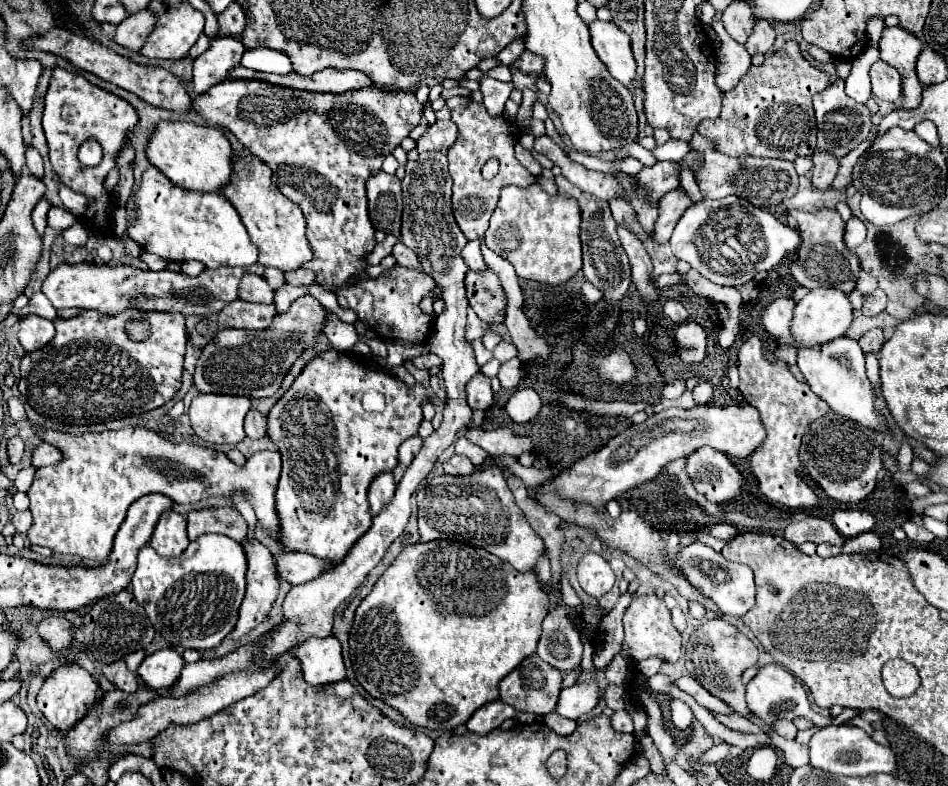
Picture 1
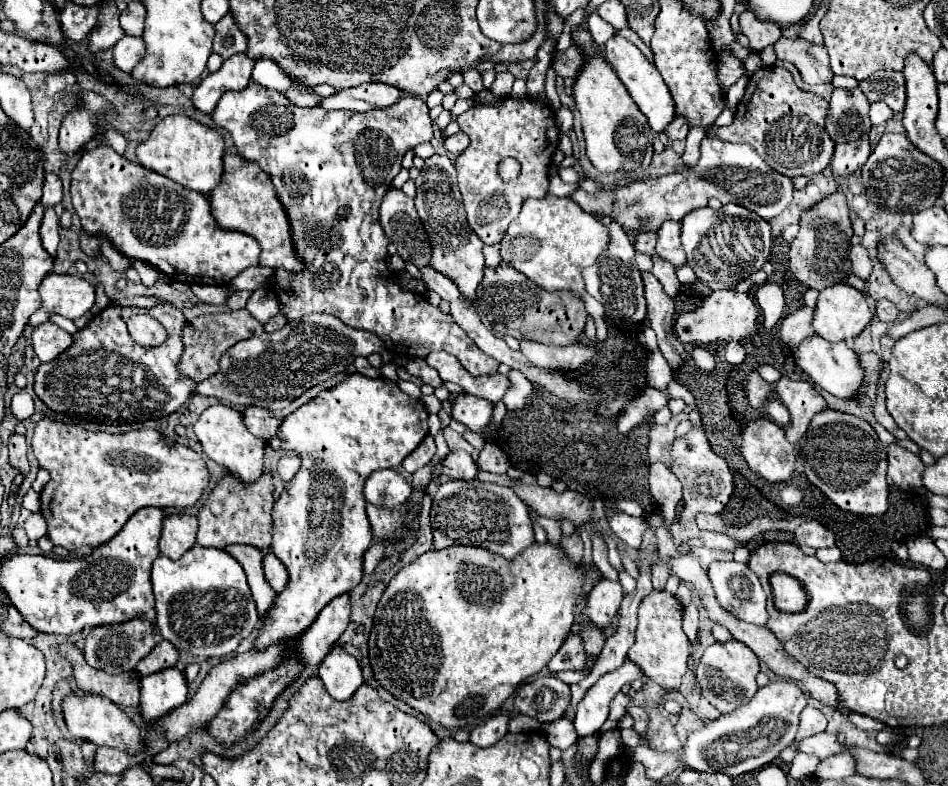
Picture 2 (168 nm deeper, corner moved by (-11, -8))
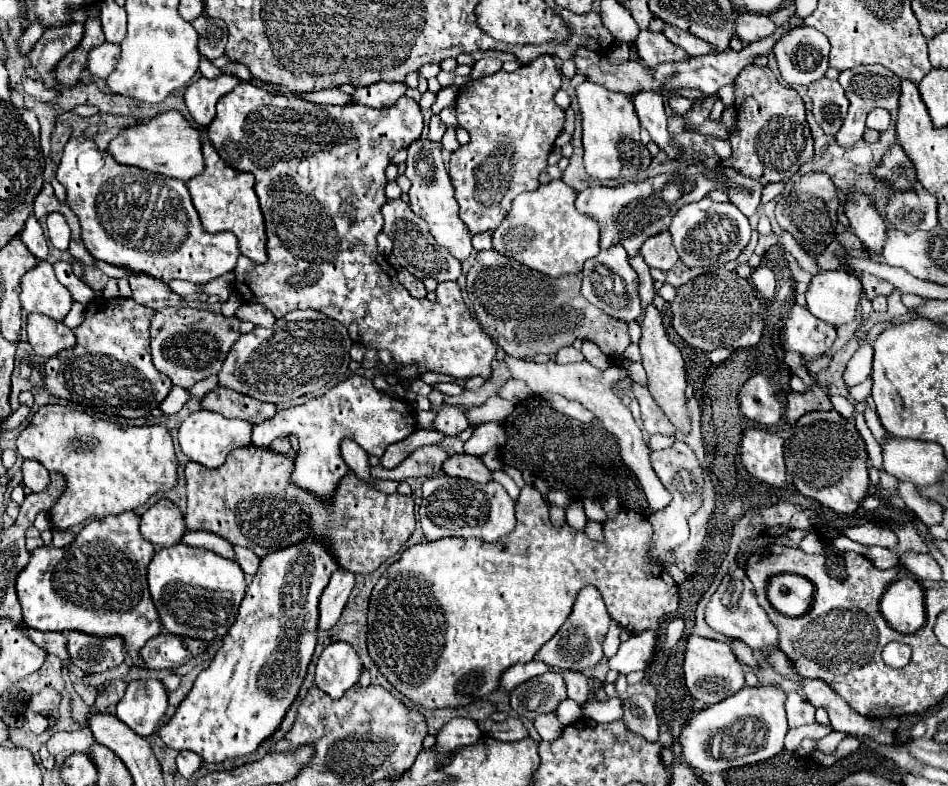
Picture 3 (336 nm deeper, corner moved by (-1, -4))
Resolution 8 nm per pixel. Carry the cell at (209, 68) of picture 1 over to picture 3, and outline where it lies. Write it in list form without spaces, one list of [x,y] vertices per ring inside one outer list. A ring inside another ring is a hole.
[[[221,73],[215,79],[207,79],[207,77],[199,77],[195,79],[187,89],[185,89],[185,105],[189,109],[189,113],[193,115],[193,119],[207,127],[213,117],[215,117],[215,103],[219,97],[223,97],[225,93],[229,93],[237,83],[241,83],[241,79],[237,75],[227,75]]]

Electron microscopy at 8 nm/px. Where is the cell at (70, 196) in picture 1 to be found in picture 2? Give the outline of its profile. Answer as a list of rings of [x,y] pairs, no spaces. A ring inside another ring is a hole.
[[[99,237],[99,241],[101,241],[101,251],[103,251],[103,257],[109,261],[109,265],[111,265],[111,269],[115,269],[115,271],[121,271],[121,273],[125,273],[129,267],[131,267],[131,263],[123,257],[123,255],[119,255],[111,245],[109,245],[109,241],[107,239],[103,239],[103,237]]]

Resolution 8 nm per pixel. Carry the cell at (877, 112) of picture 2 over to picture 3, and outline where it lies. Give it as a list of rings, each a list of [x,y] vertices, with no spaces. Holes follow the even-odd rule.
[[[873,109],[869,115],[867,115],[867,127],[875,129],[875,131],[883,131],[889,127],[889,111],[885,109]]]

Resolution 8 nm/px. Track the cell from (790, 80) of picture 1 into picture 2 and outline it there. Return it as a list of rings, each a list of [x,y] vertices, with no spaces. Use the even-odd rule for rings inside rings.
[[[777,65],[761,67],[747,81],[745,99],[741,99],[737,107],[735,121],[729,127],[711,129],[709,135],[717,135],[729,143],[751,145],[773,171],[789,179],[799,175],[811,177],[831,163],[835,147],[825,129],[827,109],[829,103],[815,93],[801,91],[787,69]]]

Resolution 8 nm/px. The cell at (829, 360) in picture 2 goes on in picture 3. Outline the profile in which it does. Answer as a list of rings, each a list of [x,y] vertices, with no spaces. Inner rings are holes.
[[[799,305],[791,309],[791,317],[787,319],[783,333],[787,349],[807,359],[823,357],[835,341],[835,329],[829,327],[829,323],[821,323],[817,317],[813,317],[807,309]]]

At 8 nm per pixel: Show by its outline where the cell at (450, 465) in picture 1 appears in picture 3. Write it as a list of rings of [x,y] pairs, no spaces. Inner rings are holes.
[[[429,445],[413,451],[405,463],[401,463],[397,469],[385,469],[381,465],[373,467],[373,477],[377,479],[395,479],[403,481],[409,477],[433,477],[443,473],[443,463],[449,459],[449,453],[443,451],[439,445]]]

